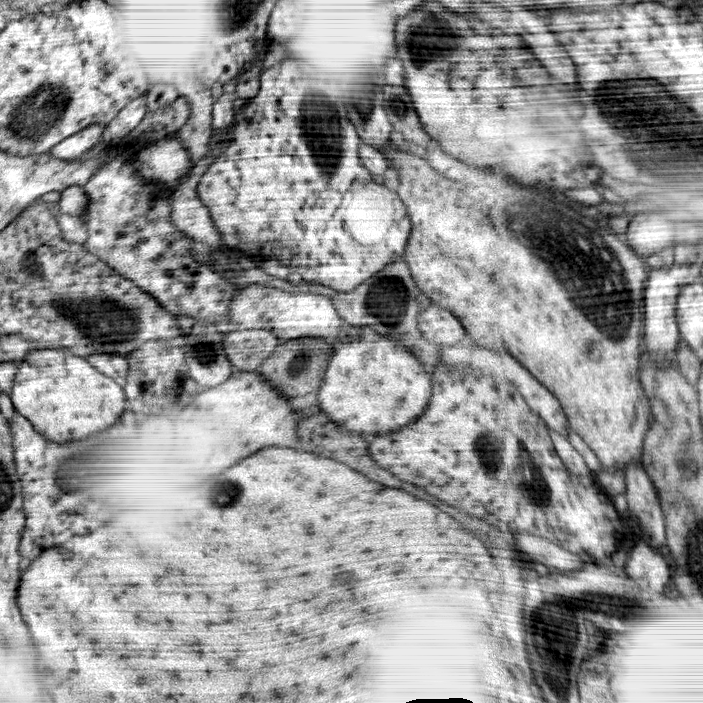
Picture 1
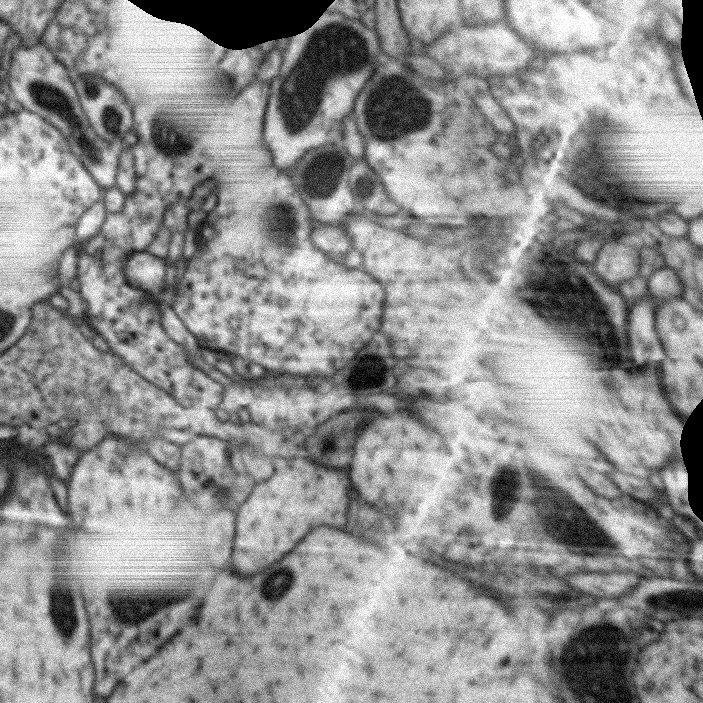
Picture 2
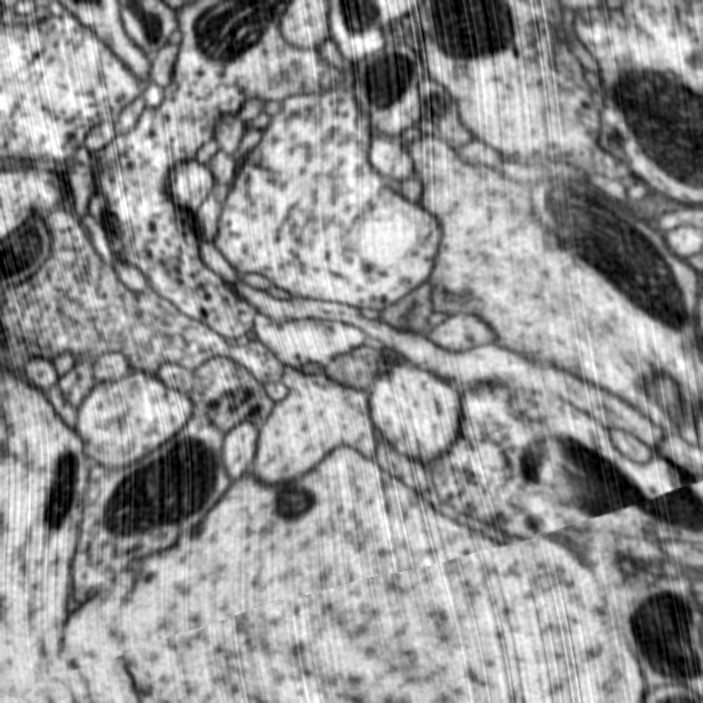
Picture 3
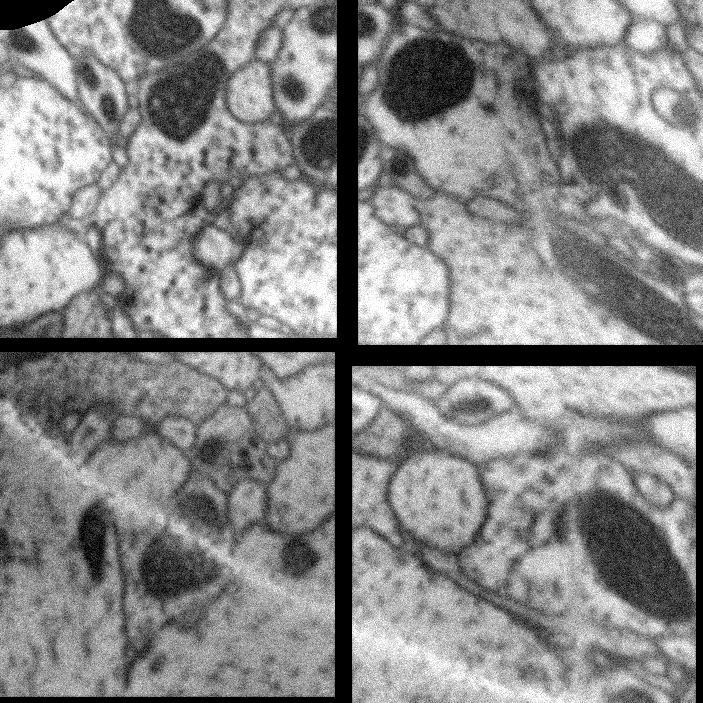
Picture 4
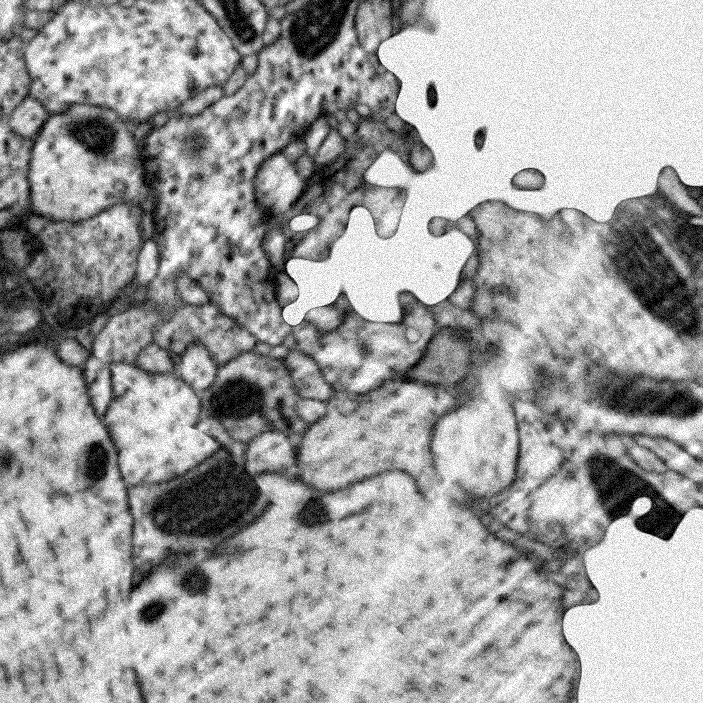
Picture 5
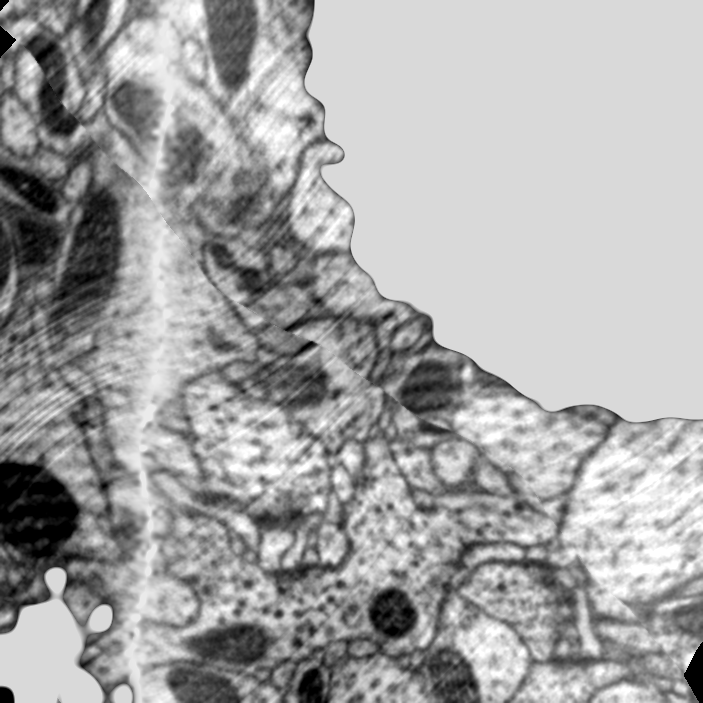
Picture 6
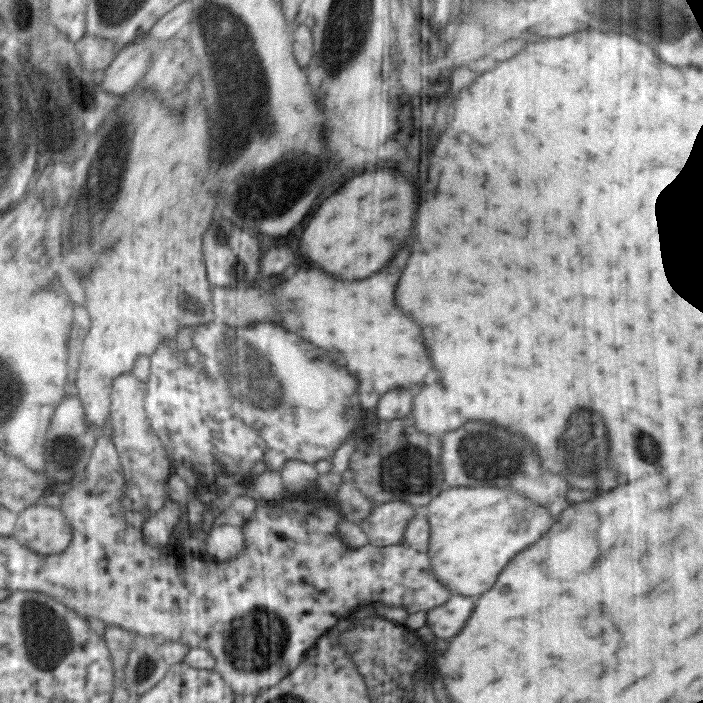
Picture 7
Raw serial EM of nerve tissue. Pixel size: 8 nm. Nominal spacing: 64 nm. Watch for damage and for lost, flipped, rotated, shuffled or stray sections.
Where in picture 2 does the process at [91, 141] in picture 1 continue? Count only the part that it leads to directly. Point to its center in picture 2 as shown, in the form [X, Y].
[64, 239]

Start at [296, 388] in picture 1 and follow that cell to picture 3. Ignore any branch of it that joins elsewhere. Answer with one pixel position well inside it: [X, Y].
[358, 370]

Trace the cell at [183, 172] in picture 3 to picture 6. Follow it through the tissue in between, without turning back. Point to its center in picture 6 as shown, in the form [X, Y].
[332, 544]

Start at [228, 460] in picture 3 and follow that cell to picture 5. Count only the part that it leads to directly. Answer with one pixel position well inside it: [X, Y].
[272, 453]

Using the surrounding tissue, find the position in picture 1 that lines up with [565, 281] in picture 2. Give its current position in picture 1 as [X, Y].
[592, 249]

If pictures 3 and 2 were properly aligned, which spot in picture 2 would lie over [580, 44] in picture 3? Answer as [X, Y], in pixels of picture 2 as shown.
[495, 112]

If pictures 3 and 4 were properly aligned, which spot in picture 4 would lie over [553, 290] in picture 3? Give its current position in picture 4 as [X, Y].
[579, 338]

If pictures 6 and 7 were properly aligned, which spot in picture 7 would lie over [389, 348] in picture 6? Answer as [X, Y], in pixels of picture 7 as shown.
[374, 412]

